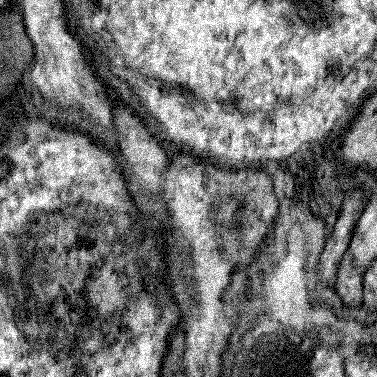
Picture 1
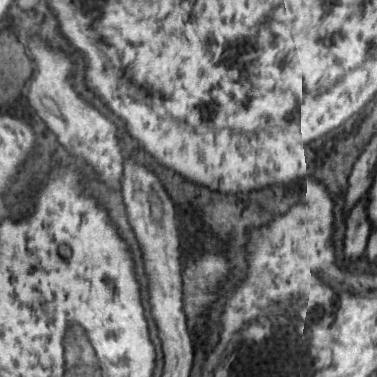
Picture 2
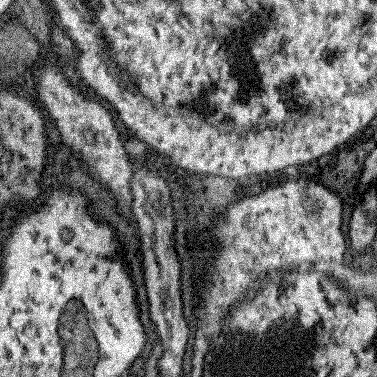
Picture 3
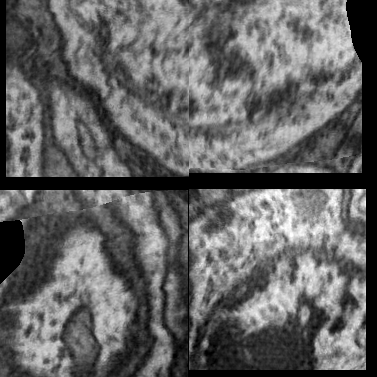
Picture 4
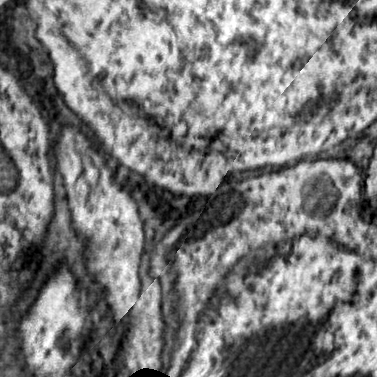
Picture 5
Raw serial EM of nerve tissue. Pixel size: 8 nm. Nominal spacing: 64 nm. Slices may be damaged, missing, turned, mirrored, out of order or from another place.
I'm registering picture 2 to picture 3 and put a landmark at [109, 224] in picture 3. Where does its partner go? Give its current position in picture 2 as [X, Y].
[104, 238]

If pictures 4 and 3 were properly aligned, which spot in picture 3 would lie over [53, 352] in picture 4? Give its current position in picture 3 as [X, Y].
[49, 347]

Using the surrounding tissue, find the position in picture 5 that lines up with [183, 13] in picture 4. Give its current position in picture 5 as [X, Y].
[178, 45]

